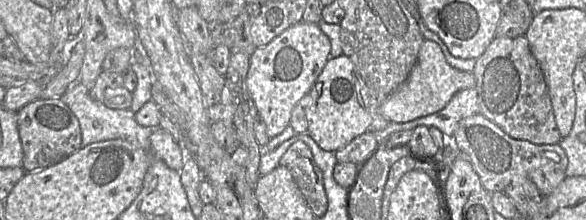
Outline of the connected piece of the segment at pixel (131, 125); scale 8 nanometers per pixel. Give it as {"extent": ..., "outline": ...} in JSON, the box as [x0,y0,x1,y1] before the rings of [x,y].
{"extent":[60,81,156,148],"outline":[[[79,81],[70,84],[60,96],[60,100],[69,107],[79,122],[82,147],[99,141],[124,139],[132,144],[137,144],[141,148],[149,148],[150,136],[156,127],[139,125],[134,118],[134,112],[130,108],[111,109],[105,106],[103,102],[94,100],[90,95],[90,90]]]}

